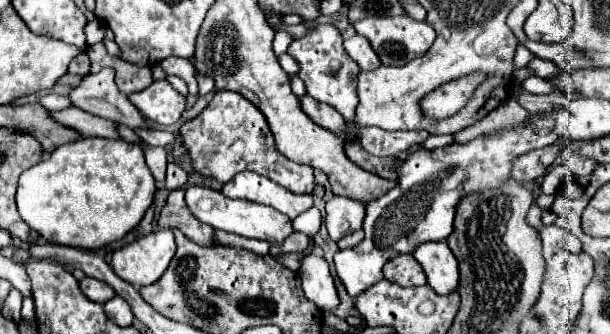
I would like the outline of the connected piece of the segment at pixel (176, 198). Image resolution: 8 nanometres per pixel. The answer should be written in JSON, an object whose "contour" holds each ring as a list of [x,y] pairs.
{"contour":[[[185,189],[171,191],[165,207],[161,209],[159,217],[159,229],[173,229],[177,227],[187,239],[199,243],[199,245],[213,245],[213,229],[205,223],[197,221],[185,203]]]}

